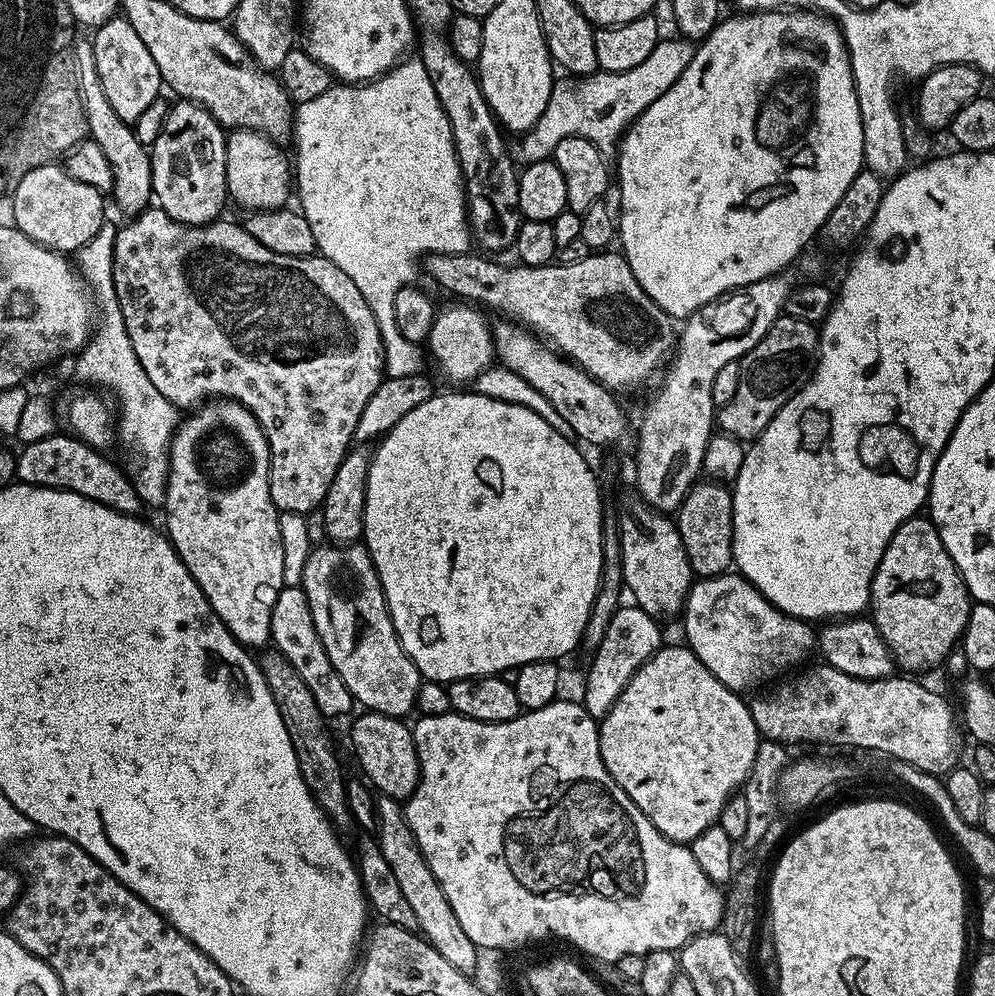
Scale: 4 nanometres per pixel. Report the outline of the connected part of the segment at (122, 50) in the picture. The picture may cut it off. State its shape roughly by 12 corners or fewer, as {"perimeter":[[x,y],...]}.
{"perimeter":[[123,18],[95,29],[98,78],[118,118],[161,95],[160,71]]}

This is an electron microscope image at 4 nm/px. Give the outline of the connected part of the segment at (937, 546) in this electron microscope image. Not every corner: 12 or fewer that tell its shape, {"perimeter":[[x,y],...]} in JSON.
{"perimeter":[[931,519],[872,579],[870,619],[905,673],[943,665],[973,606]]}

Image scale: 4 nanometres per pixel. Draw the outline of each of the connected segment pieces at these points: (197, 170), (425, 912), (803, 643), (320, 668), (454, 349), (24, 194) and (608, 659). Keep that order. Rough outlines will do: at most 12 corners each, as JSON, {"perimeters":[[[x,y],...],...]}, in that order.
{"perimeters":[[[177,99],[150,146],[155,203],[201,228],[229,203],[225,129]],[[401,801],[374,804],[375,840],[419,935],[472,974],[466,938],[430,874]],[[739,574],[688,591],[687,647],[744,694],[818,648]],[[284,587],[270,630],[322,715],[354,708],[303,588]],[[468,302],[441,307],[426,341],[464,386],[493,367],[494,328]],[[49,162],[10,196],[11,223],[75,253],[106,223],[105,193]],[[620,606],[591,653],[582,703],[598,722],[662,647],[646,610]]]}

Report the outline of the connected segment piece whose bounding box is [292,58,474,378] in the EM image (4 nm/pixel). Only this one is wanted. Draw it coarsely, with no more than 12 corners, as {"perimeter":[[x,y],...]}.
{"perimeter":[[422,62],[295,105],[294,192],[358,286],[387,378],[394,294],[474,244]]}

